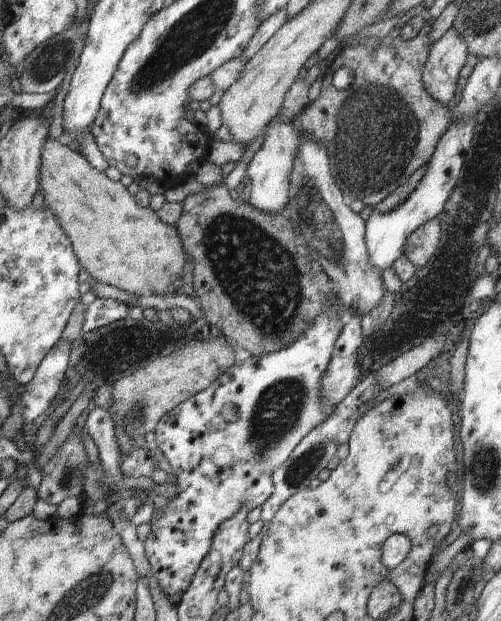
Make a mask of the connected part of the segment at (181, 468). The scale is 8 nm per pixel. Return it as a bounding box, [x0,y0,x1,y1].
[143,299,343,603]

